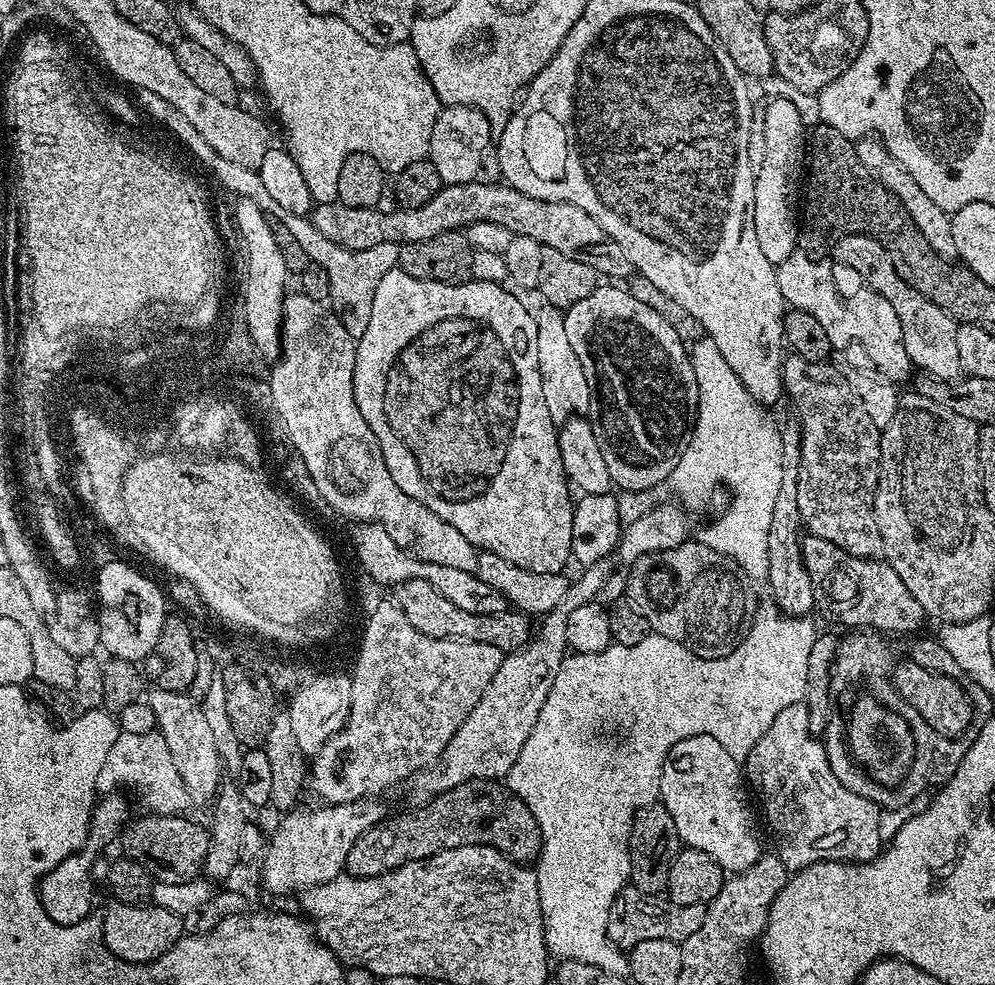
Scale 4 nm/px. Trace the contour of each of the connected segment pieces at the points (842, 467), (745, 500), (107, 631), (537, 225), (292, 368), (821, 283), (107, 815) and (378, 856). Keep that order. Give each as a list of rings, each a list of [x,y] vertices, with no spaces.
[[[795,354],[784,357],[784,396],[792,399],[796,407],[795,419],[801,430],[801,466],[798,478],[798,510],[803,527],[811,535],[830,542],[835,547],[858,558],[875,560],[883,557],[882,534],[878,534],[878,522],[874,518],[874,494],[880,473],[881,429],[870,422],[866,406],[859,391],[848,385],[848,380],[832,365],[832,362],[815,364]]]
[[[693,340],[690,355],[698,382],[697,414],[684,453],[672,471],[670,485],[685,505],[700,504],[715,490],[716,480],[721,480],[728,487],[732,501],[713,524],[701,530],[699,543],[709,544],[738,562],[749,578],[767,577],[767,535],[771,533],[774,502],[782,483],[780,437],[777,429],[764,421],[765,409],[748,393],[748,388],[742,386],[742,378],[730,370],[726,358],[722,358],[722,350],[718,350],[712,340]]]
[[[123,559],[99,566],[97,572],[94,600],[100,621],[100,648],[108,651],[109,657],[118,660],[143,662],[154,650],[158,634],[162,634],[166,596],[161,585],[143,576],[138,569],[131,568]]]
[[[477,178],[468,184],[445,184],[438,194],[434,194],[434,198],[430,198],[430,202],[417,208],[399,207],[392,214],[382,214],[376,207],[355,208],[339,202],[316,204],[310,219],[318,234],[350,250],[370,250],[370,246],[382,246],[382,242],[398,245],[422,242],[426,238],[434,238],[434,234],[463,230],[477,222],[490,222],[506,226],[513,236],[534,238],[541,248],[558,250],[578,262],[586,262],[586,266],[590,266],[601,277],[628,278],[633,275],[632,263],[626,258],[622,246],[618,246],[618,242],[614,242],[610,234],[606,234],[606,230],[602,230],[602,226],[590,214],[586,214],[586,210],[570,202],[546,202],[530,198],[530,194],[522,194],[522,190],[507,182],[483,184],[482,180]]]
[[[299,290],[293,292],[293,296],[291,293],[284,298],[284,325],[280,328],[282,351],[280,359],[271,365],[267,383],[272,391],[275,419],[280,419],[285,432],[283,435],[292,444],[293,451],[301,456],[306,476],[312,479],[317,494],[336,513],[352,519],[352,522],[381,524],[400,548],[422,561],[456,570],[474,570],[479,553],[473,544],[438,514],[422,506],[422,502],[414,502],[410,494],[398,490],[398,482],[390,478],[378,438],[374,438],[374,430],[370,430],[366,418],[362,418],[362,410],[358,410],[358,402],[354,398],[352,379],[357,341],[346,334],[346,326],[342,326],[327,303],[310,298]]]
[[[797,250],[776,265],[776,277],[785,305],[814,314],[822,330],[826,330],[826,338],[830,338],[837,349],[847,344],[860,344],[885,381],[901,382],[913,375],[914,365],[902,342],[902,322],[898,322],[898,314],[894,314],[882,294],[865,284],[858,270],[850,270],[850,266],[842,266],[831,258],[807,256]]]
[[[119,791],[101,795],[92,806],[92,817],[88,819],[88,837],[81,846],[80,851],[70,854],[54,870],[45,874],[38,885],[40,904],[45,914],[56,924],[70,926],[83,920],[89,919],[92,912],[92,890],[93,885],[88,882],[80,884],[80,879],[87,877],[91,870],[91,864],[102,856],[104,847],[119,837],[125,824],[129,823],[128,804],[120,797]]]
[[[468,780],[462,786],[454,786],[454,790],[446,790],[442,795],[434,796],[411,810],[413,812],[389,815],[360,835],[358,842],[350,846],[350,854],[344,863],[345,869],[354,876],[381,876],[398,866],[406,866],[411,860],[425,860],[434,854],[442,854],[442,850],[475,844],[490,846],[517,864],[527,865],[540,855],[538,822],[534,822],[534,816],[517,796],[511,795],[503,783],[495,780]]]

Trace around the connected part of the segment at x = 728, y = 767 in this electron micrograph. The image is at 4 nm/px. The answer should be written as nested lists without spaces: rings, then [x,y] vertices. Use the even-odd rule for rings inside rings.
[[[694,734],[682,738],[682,742],[668,751],[668,759],[660,772],[659,803],[670,810],[681,845],[710,854],[728,874],[746,871],[762,855],[748,796],[750,800],[741,761],[734,759],[718,738]]]

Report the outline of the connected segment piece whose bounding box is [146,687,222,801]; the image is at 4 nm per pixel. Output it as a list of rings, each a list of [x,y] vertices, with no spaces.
[[[153,687],[147,689],[146,702],[150,710],[154,710],[160,736],[166,738],[166,750],[170,750],[170,758],[174,758],[174,770],[178,770],[182,778],[184,791],[193,801],[211,801],[219,793],[222,783],[220,748],[216,745],[216,732],[207,714],[200,709],[203,707],[188,694]]]

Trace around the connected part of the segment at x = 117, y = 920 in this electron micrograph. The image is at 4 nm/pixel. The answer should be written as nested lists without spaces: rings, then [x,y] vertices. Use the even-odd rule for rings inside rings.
[[[113,901],[112,903],[109,903],[109,905],[110,906],[100,920],[101,941],[103,947],[123,963],[147,964],[146,962],[152,959],[152,961],[155,961],[156,959],[159,959],[168,948],[172,947],[184,934],[185,928],[183,923],[185,923],[185,921],[183,920],[183,917],[170,912],[170,910],[166,910],[153,904],[128,904],[120,901]]]

